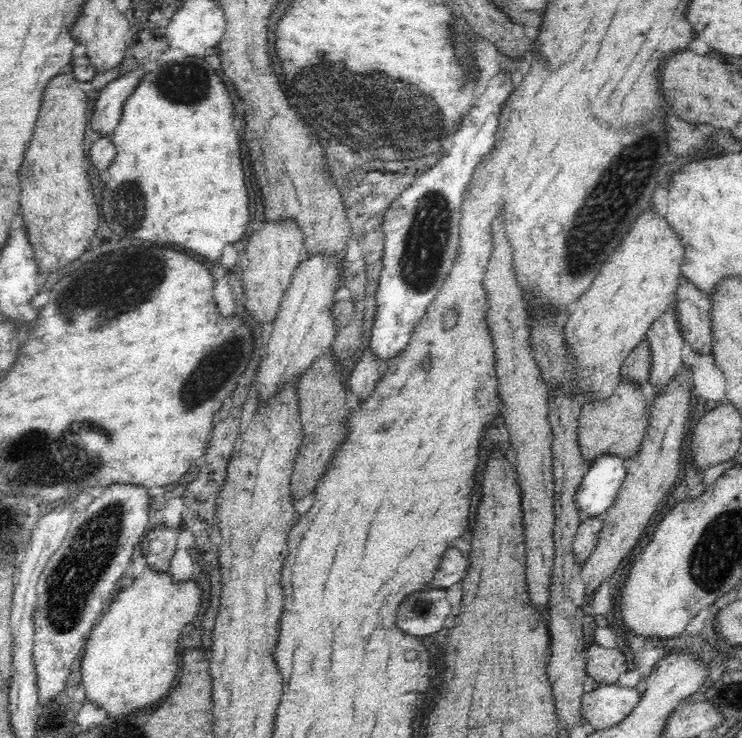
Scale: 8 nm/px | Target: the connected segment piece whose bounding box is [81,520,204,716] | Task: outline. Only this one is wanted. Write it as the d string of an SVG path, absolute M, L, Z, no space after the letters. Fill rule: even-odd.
M185 520L178 526L166 528L164 523L154 525L144 536L143 553L147 556L148 565L140 576L136 576L128 586L119 586L112 599L107 603L106 610L98 618L97 624L89 632L81 660L81 680L85 686L85 694L89 700L102 704L112 716L124 716L136 708L150 706L164 698L174 686L178 677L178 646L182 630L196 620L202 608L204 588L198 580L186 578L176 580L169 572L178 538L186 530Z

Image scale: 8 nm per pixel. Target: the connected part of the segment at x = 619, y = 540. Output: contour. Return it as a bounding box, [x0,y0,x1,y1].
[580,290,693,593]

